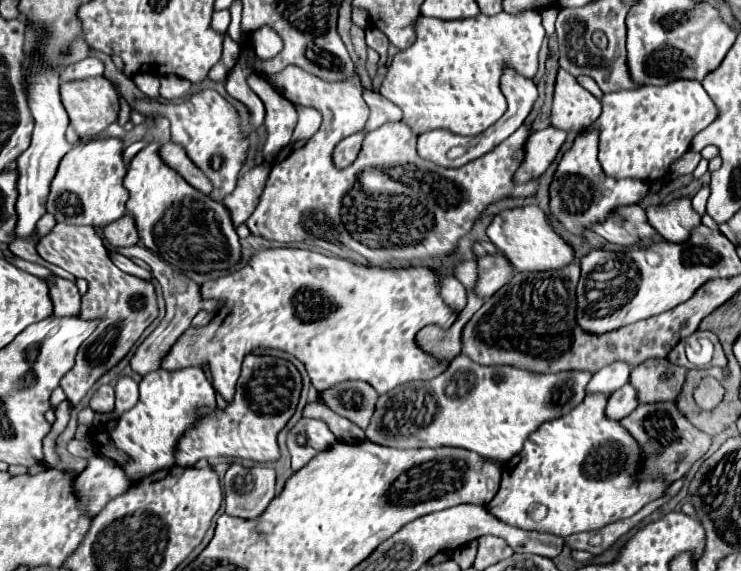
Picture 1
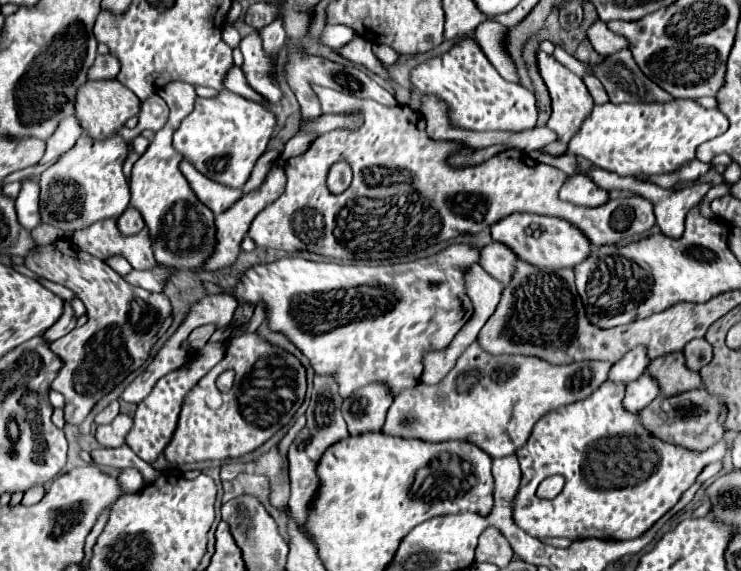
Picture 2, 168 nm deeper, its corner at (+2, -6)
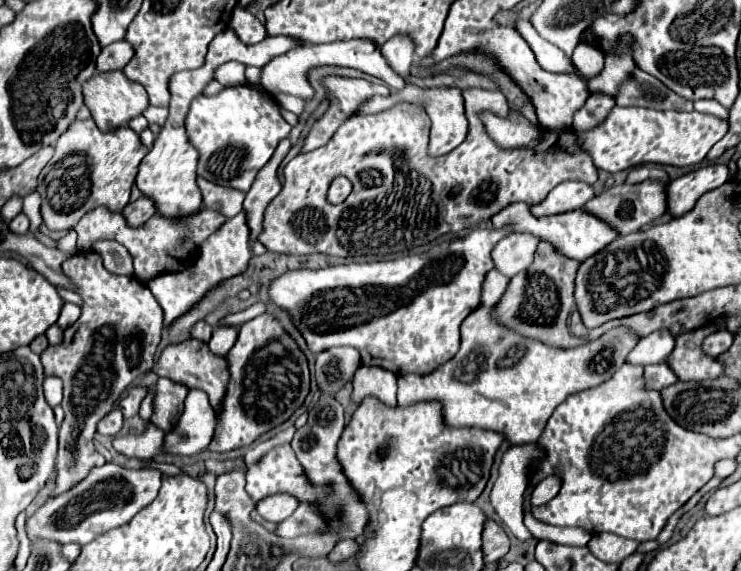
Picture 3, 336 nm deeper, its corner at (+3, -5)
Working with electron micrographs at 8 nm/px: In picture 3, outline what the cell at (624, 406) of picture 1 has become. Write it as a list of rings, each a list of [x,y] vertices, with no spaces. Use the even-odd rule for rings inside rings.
[[[665,361],[645,367],[645,387],[649,387],[649,389],[661,391],[663,387],[673,385],[675,381],[677,381],[677,375]]]

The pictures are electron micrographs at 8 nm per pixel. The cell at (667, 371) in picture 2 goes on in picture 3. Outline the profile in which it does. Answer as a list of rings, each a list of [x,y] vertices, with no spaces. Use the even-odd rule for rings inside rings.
[[[707,323],[691,333],[683,333],[677,337],[677,345],[669,355],[667,363],[673,365],[679,381],[705,381],[723,375],[723,363],[719,363],[717,357],[705,355],[701,349],[703,339],[721,329],[725,327],[717,323]]]

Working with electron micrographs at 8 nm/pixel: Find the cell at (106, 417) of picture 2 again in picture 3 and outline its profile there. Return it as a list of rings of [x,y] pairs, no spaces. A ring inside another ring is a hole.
[[[113,409],[107,417],[103,417],[99,421],[99,433],[101,435],[109,435],[109,437],[115,437],[123,427],[123,415],[119,409]]]

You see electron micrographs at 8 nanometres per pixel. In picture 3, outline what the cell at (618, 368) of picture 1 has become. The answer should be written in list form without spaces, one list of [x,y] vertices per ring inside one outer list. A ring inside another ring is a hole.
[[[659,329],[659,331],[653,331],[651,335],[639,339],[635,349],[629,353],[627,361],[629,363],[641,363],[641,365],[661,363],[669,357],[673,347],[675,347],[673,333],[669,329]]]

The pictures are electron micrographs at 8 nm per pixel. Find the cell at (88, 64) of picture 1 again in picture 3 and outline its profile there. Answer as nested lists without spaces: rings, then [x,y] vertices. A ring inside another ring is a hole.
[[[117,41],[109,47],[101,49],[101,55],[97,57],[97,71],[117,71],[123,69],[133,59],[133,47],[127,41]]]

